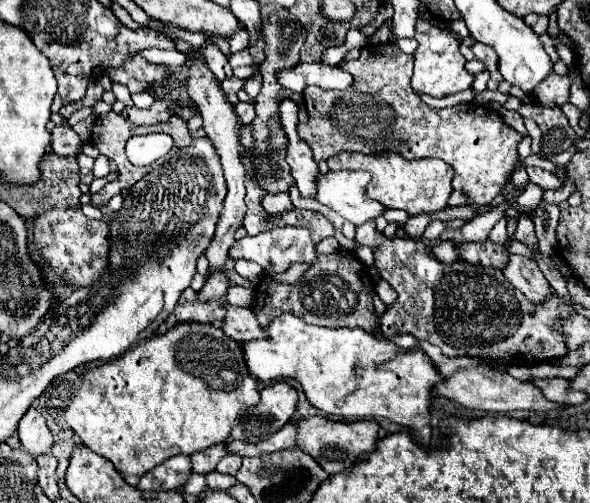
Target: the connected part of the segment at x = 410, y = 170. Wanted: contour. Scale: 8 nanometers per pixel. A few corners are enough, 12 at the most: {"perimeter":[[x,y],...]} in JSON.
{"perimeter":[[338,153],[330,171],[372,175],[368,197],[410,215],[442,211],[454,169],[398,153]]}

